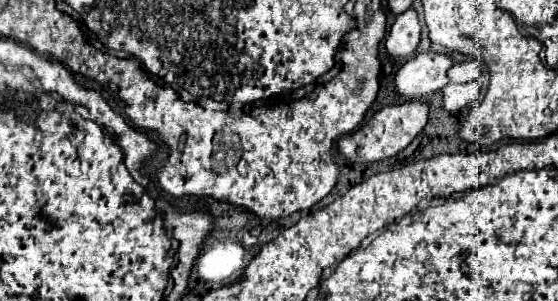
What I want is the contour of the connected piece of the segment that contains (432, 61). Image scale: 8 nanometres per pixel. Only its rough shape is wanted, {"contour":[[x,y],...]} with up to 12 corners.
{"contour":[[418,52],[396,74],[404,98],[442,90],[452,58]]}

